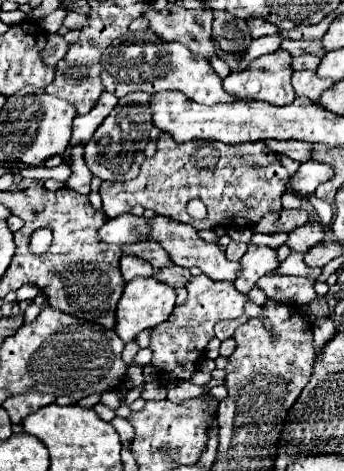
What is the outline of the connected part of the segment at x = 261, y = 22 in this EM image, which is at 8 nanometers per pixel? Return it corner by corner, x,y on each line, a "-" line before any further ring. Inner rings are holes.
247,19
247,27
251,31
251,37
257,39
257,37
263,37
263,35
277,35
279,29
273,25
273,23
267,23
265,19

